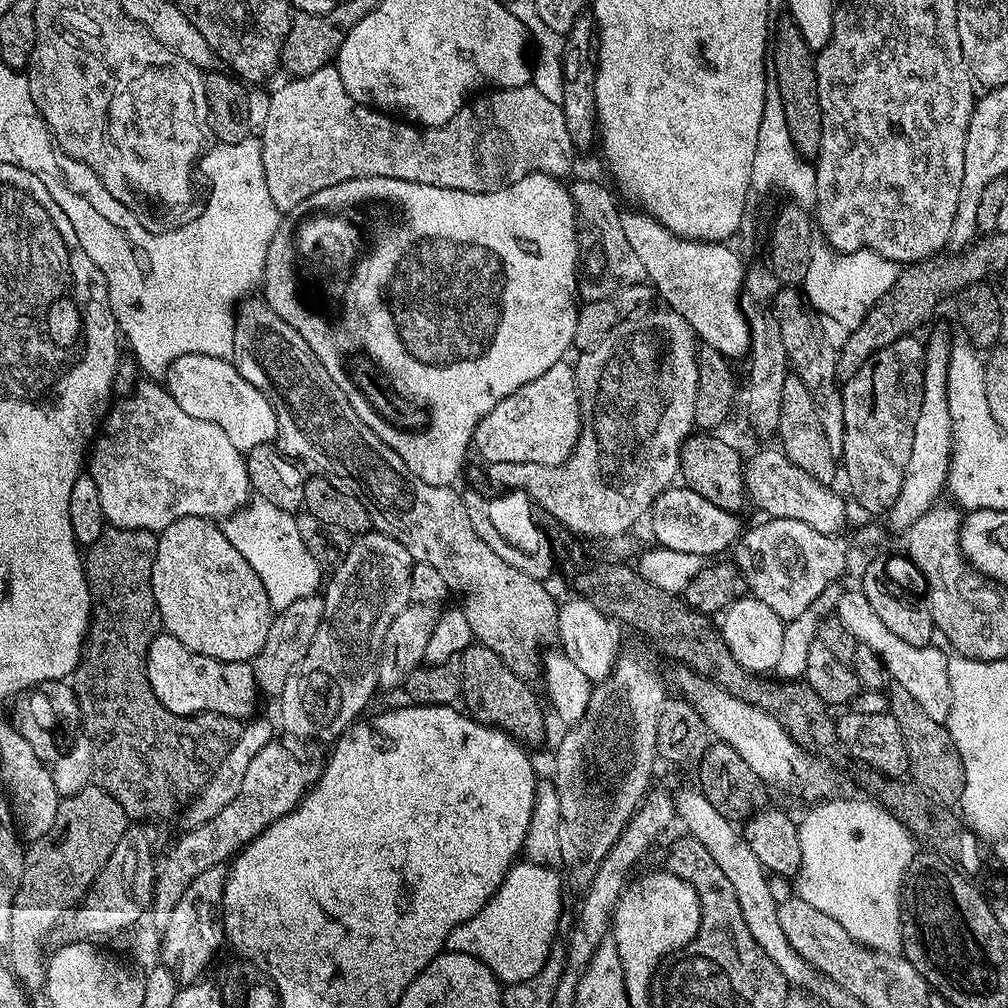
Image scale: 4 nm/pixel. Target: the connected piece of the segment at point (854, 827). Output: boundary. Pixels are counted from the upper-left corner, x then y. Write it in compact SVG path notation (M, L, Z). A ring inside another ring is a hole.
M828 798L816 804L799 821L802 860L798 881L799 899L810 902L822 914L830 914L850 938L876 952L900 952L900 890L914 855L914 839L902 822L871 799L836 800Z

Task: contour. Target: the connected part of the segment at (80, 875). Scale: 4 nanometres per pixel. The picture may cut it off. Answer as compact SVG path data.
M89 786L78 790L78 794L63 797L58 806L58 814L54 814L54 826L42 834L42 838L31 841L24 853L24 869L18 890L14 894L14 910L10 910L10 942L6 952L12 961L12 973L25 989L43 989L46 984L46 951L44 943L48 935L71 913L84 895L96 881L97 874L106 866L110 854L122 838L124 831L130 827L130 817L122 810L122 806L106 794L106 790Z

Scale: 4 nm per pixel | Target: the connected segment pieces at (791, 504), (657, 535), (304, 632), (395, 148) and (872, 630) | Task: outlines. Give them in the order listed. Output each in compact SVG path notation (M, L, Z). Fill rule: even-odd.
M779 447L764 448L747 457L744 466L744 490L749 501L772 518L794 518L806 522L824 536L837 535L844 524L844 500L826 484L820 484L806 470L798 470Z
M673 486L667 488L652 503L650 536L661 548L682 550L682 554L698 554L711 558L727 548L729 551L735 545L742 531L740 519L737 513L722 510L722 506L714 506L714 502L706 502L702 494L686 486Z
M323 595L307 596L300 598L298 602L290 602L290 606L279 609L272 617L270 634L266 634L266 646L251 661L252 673L256 675L256 683L259 691L272 698L279 697L280 691L286 686L286 682L296 667L306 658L310 650L310 642L314 642L314 634L324 617Z
M335 66L314 70L314 74L309 76L292 78L288 86L271 93L267 98L269 99L268 113L264 116L264 133L259 133L258 139L262 146L262 162L266 170L266 186L270 189L270 196L274 198L274 206L284 214L294 210L294 206L298 206L298 202L306 202L306 198L310 198L310 194L318 194L318 190L326 190L330 186L338 186L338 182L346 182L354 178L398 178L402 182L418 182L426 186L442 186L450 190L493 192L499 188L509 188L514 182L518 182L535 172L545 172L548 176L564 178L564 175L572 168L574 147L570 133L566 130L566 119L563 118L561 105L550 102L531 83L521 88L498 88L485 91L483 94L469 99L468 103L462 106L462 110L458 110L458 114L454 114L454 118L450 118L450 122L433 128L422 128L411 122L405 122L403 119L393 118L391 115L369 105L359 104L357 100L350 98L346 86L342 86L340 72Z
M841 591L838 615L842 626L846 626L846 630L850 630L850 634L854 634L857 644L870 646L870 650L874 650L874 654L880 656L885 673L895 684L903 686L913 696L914 702L918 702L918 706L922 706L922 710L926 710L926 714L930 714L930 718L934 718L934 722L944 724L952 705L948 678L948 656L940 653L936 646L926 644L910 646L910 642L902 642L902 638L897 638L883 624L882 618L878 618L878 614L874 614L874 609L870 607L870 602L866 602L863 591Z

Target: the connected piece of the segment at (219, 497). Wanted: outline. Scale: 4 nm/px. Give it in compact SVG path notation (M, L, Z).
M148 378L141 379L141 381L141 384L125 400L117 399L109 407L108 415L104 417L102 427L90 448L90 475L94 478L94 483L98 485L98 494L102 494L102 514L105 521L114 528L133 528L158 534L166 526L170 526L170 522L178 522L178 518L204 516L207 520L220 522L229 516L235 516L249 503L253 495L245 453L236 449L234 442L230 442L230 438L226 438L222 426L214 426L214 422L206 422L202 418L193 418L190 414L186 414L186 410L182 410L182 406L174 402L174 398L168 393L163 383L153 382Z

